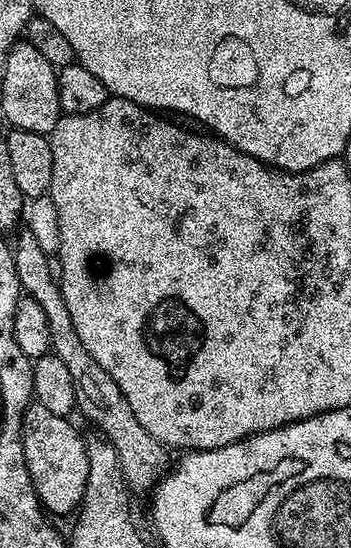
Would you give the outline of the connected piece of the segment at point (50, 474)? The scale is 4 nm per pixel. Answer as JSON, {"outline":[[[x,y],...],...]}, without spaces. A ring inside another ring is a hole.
{"outline":[[[30,401],[25,415],[21,417],[21,443],[27,472],[42,507],[50,515],[69,514],[80,507],[83,492],[87,488],[87,448],[82,431],[72,426],[72,421],[55,416],[43,408],[43,404]],[[53,513],[53,514],[52,514]]]}

